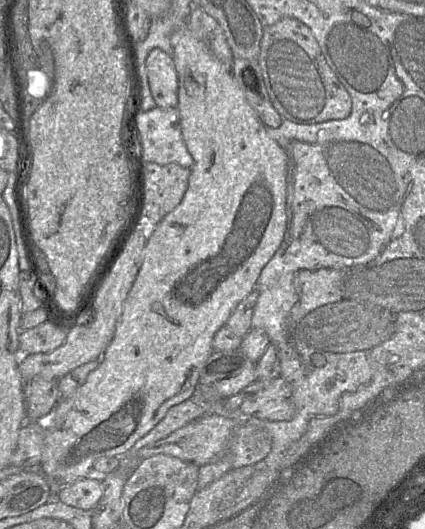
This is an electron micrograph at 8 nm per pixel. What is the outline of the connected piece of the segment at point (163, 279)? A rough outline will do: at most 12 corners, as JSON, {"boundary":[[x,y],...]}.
{"boundary":[[171,35],[193,158],[98,367],[50,413],[70,485],[190,399],[285,232],[287,157]]}

